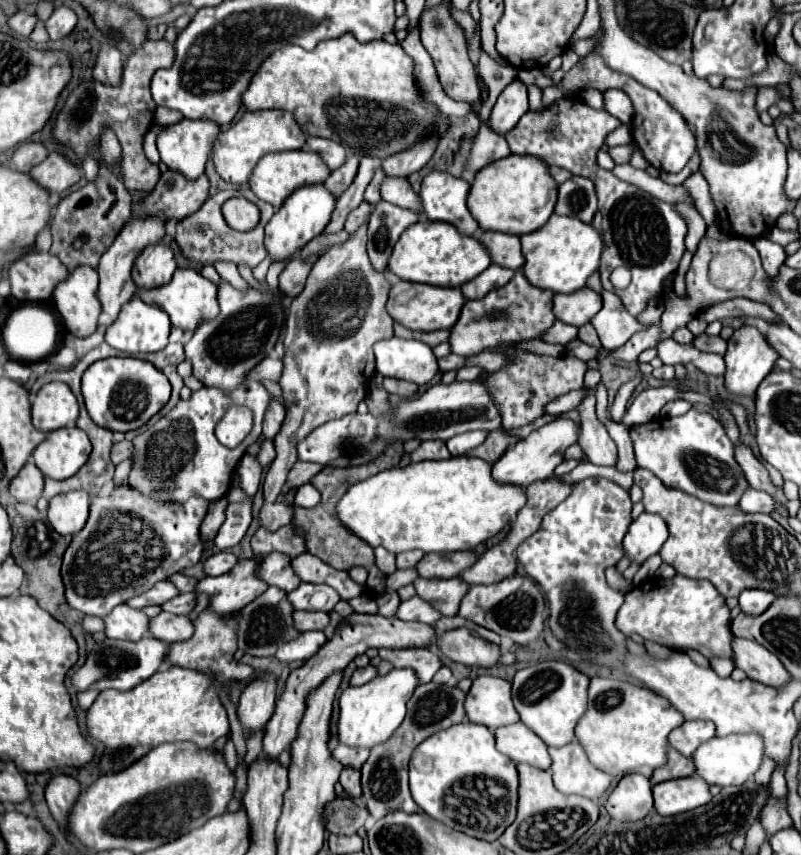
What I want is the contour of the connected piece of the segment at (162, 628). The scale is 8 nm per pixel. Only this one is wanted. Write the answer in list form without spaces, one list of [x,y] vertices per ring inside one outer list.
[[[159,613],[151,621],[151,635],[159,637],[167,643],[175,641],[185,641],[193,635],[193,623],[187,615],[173,615],[173,613]]]

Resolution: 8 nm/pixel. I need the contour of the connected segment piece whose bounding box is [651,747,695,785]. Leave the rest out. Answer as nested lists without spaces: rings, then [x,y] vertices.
[[[671,749],[667,751],[667,761],[665,765],[657,767],[651,775],[651,785],[657,785],[661,781],[669,781],[669,779],[679,779],[679,777],[689,777],[695,773],[695,767],[693,767],[693,761],[685,755],[681,755],[679,751]]]

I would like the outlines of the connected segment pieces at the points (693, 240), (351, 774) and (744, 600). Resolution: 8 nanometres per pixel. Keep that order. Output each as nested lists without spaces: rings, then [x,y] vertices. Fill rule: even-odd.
[[[673,203],[675,211],[685,219],[687,223],[687,237],[685,237],[685,247],[695,253],[695,247],[697,247],[697,241],[705,235],[707,231],[707,225],[703,221],[703,217],[699,215],[699,211],[687,203]]]
[[[345,767],[341,771],[341,777],[339,777],[343,789],[351,797],[359,797],[361,795],[361,781],[359,779],[361,779],[361,773],[359,773],[359,769],[353,769],[353,767]]]
[[[743,591],[739,595],[739,607],[745,615],[761,615],[773,603],[775,595],[769,591]]]

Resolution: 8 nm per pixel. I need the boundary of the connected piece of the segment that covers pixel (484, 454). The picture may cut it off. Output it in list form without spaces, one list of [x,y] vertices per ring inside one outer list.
[[[501,429],[499,431],[493,431],[485,439],[485,443],[479,445],[479,457],[485,459],[485,461],[489,461],[489,463],[495,463],[507,451],[507,447],[515,445],[517,441],[519,441],[519,437],[509,435],[505,431],[501,431]]]

